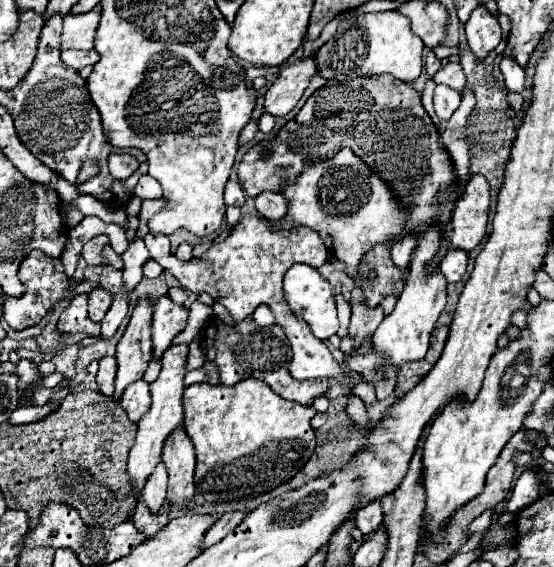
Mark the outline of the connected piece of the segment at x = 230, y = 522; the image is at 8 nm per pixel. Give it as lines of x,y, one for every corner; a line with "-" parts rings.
238,510
238,512
226,512
220,516
220,520
214,524
214,528
210,528
210,532
206,534
206,540
204,540
204,548
212,546
212,544
218,544
230,530
234,530
246,516
248,512
244,510

